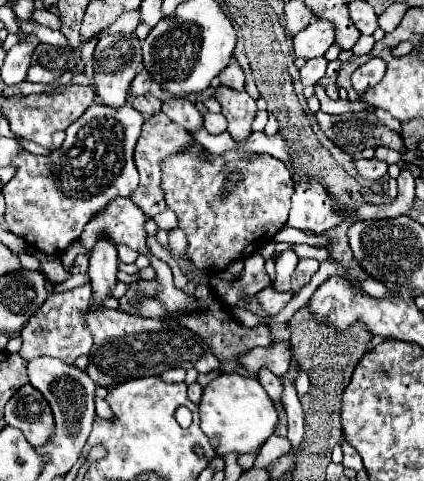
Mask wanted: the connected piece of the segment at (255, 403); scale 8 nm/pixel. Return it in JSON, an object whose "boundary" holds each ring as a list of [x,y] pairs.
{"boundary":[[[221,373],[203,389],[199,417],[201,429],[209,437],[217,455],[255,453],[273,435],[277,425],[277,411],[261,383],[237,373]]]}

